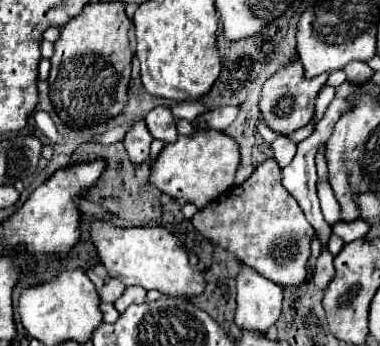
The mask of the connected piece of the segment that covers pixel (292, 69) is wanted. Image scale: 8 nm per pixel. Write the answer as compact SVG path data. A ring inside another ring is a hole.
M289 62L281 66L265 84L261 90L261 100L259 100L259 110L261 118L267 122L267 126L277 132L277 134L291 134L303 126L307 126L315 114L315 98L325 86L329 74L321 74L319 78L305 78L303 66L299 62Z

